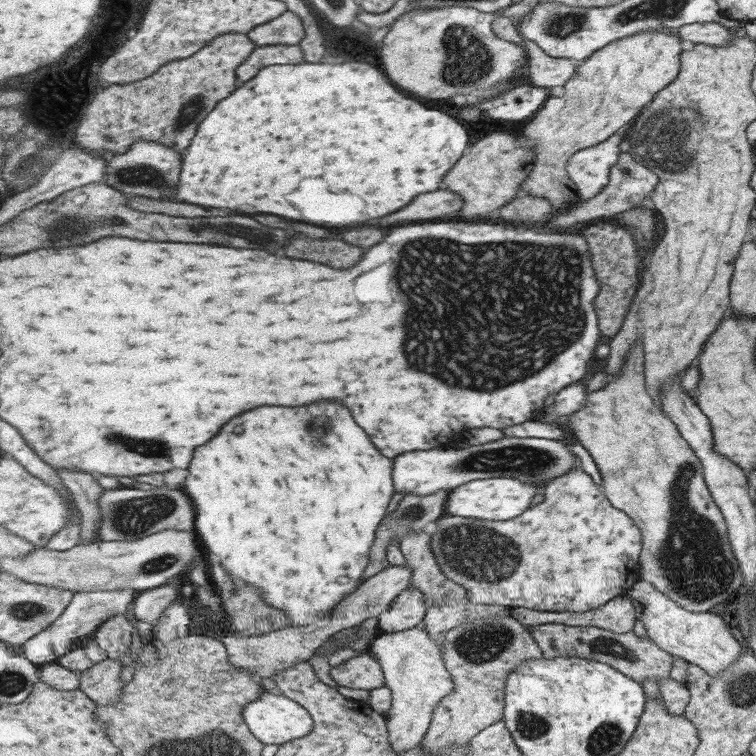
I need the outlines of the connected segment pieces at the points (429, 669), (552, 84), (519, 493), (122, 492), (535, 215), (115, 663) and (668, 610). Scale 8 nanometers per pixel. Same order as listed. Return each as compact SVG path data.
M423 624L401 632L379 634L370 643L371 652L385 673L386 684L370 691L368 704L388 719L390 739L396 752L422 747L439 702L455 692L455 678L443 658L440 644L429 636Z
M530 44L528 84L547 88L550 96L563 94L567 82L577 72L577 64L569 58L548 55L540 46Z
M486 478L468 482L449 490L446 514L487 521L506 521L518 517L531 508L537 492L545 489L537 484L525 484L517 478Z
M168 485L154 486L149 490L121 486L115 490L103 490L97 501L103 518L99 522L101 541L135 541L163 530L195 529L195 504L182 485L176 488Z
M519 189L513 201L503 206L497 218L513 222L545 222L553 217L553 203L545 197L535 197Z
M119 659L101 661L82 672L80 689L99 705L117 703L125 682L121 681L123 664Z
M642 579L627 594L633 598L638 618L646 627L647 635L663 650L670 652L674 659L695 663L707 673L717 675L719 671L727 668L727 665L731 665L743 650L729 634L729 628L717 613L685 610L669 595Z

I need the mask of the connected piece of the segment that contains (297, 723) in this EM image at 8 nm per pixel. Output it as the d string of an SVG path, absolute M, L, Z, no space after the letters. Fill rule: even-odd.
M263 692L257 701L250 702L244 710L244 718L251 733L265 745L283 745L307 737L315 726L314 718L299 702L283 695Z

